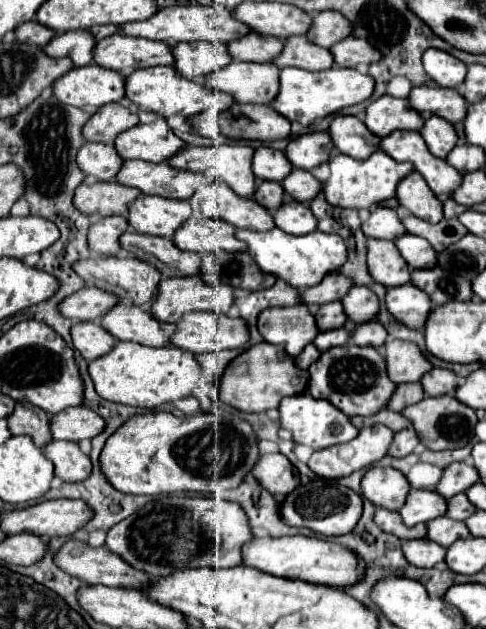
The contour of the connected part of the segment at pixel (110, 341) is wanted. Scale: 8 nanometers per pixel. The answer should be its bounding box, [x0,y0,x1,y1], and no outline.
[71,322,115,362]

